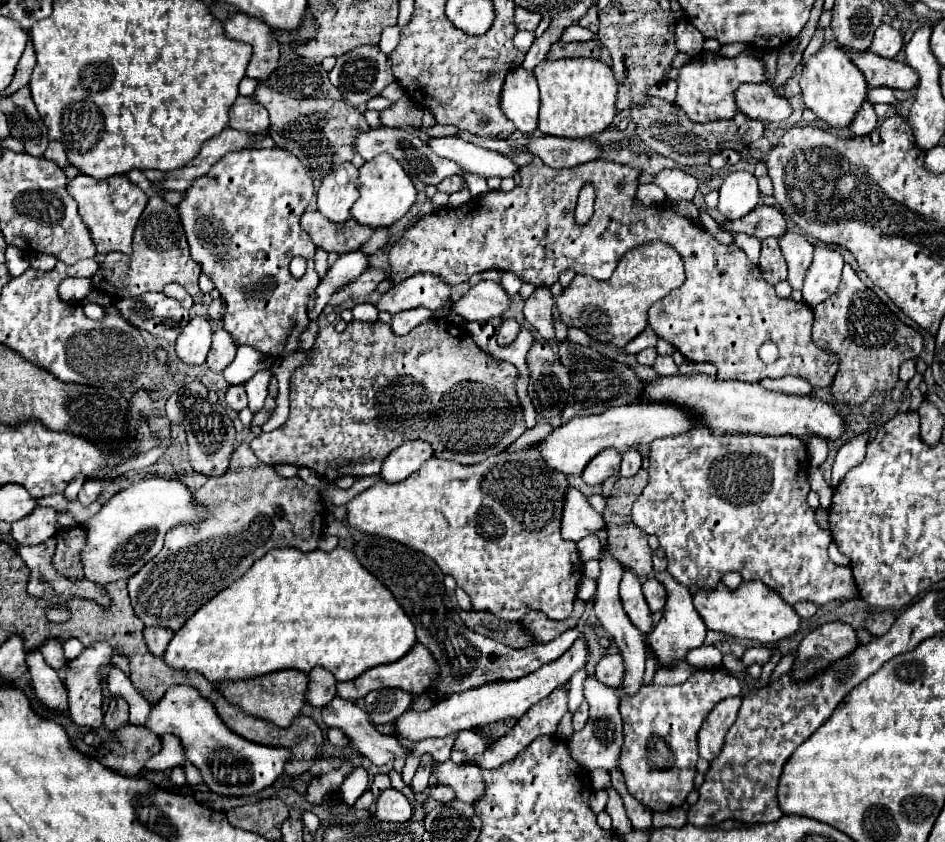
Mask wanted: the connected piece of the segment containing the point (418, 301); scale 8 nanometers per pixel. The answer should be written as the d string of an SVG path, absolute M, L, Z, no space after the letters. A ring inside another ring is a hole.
M414 274L400 284L394 284L376 304L378 310L386 310L390 314L410 310L410 308L430 308L438 310L450 304L452 286L440 276L432 274Z

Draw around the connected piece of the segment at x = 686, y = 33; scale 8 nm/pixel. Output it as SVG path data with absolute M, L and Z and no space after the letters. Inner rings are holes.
M680 22L676 26L676 44L680 52L686 52L690 56L700 54L702 52L702 44L704 44L704 36L698 28L694 28L688 22Z

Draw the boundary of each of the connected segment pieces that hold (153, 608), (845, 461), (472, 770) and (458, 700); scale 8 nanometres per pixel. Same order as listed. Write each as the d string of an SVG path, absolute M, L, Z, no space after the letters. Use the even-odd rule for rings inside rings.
M242 442L236 446L230 466L222 476L210 476L206 484L198 490L198 500L210 504L210 518L196 526L176 526L164 538L164 548L146 562L132 576L132 608L144 626L164 626L170 630L180 630L182 624L210 598L228 588L236 578L246 574L246 570L262 558L272 548L292 546L302 552L314 552L318 540L322 538L322 500L316 488L308 486L302 478L284 478L274 466L264 464L256 458L250 444Z
M872 429L856 434L854 438L850 438L846 444L842 444L838 448L836 460L834 460L834 468L832 468L832 486L836 488L840 484L840 480L844 478L844 474L854 468L856 464L860 464L864 460L864 452L866 452L866 442L870 438Z
M430 754L420 756L420 766L430 766L432 778L442 786L450 786L456 792L456 800L460 802L472 804L474 796L482 792L482 778L476 766L454 764L452 760L436 762Z
M576 640L572 644L572 648L560 656L558 660L554 660L554 664L546 664L540 670L518 678L518 680L510 680L506 684L484 684L472 690L466 690L462 694L452 694L440 702L436 702L430 710L426 712L414 712L408 710L402 718L398 718L392 726L394 736L398 738L406 738L412 742L418 742L422 738L442 738L442 736L454 736L460 730L466 728L482 728L488 724L494 724L498 720L506 720L506 718L520 718L524 716L530 706L534 706L536 702L544 700L554 688L566 684L574 672L582 670L586 664L586 642L584 640Z

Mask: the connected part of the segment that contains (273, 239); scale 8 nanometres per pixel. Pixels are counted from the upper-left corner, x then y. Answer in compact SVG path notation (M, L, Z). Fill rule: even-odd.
M252 148L252 150L246 150L246 152L228 152L206 176L198 178L188 190L186 190L186 196L184 200L178 204L178 212L182 216L182 224L184 224L184 232L186 232L186 238L188 238L188 244L190 244L190 256L194 256L196 262L200 262L202 266L202 272L206 276L210 276L210 280L216 284L216 288L220 290L222 294L222 300L226 304L226 312L224 312L224 330L230 332L230 336L234 338L234 344L236 346L252 346L256 348L262 356L266 358L286 358L294 352L300 352L300 336L302 332L308 328L310 324L310 318L308 318L308 302L310 302L310 294L318 288L318 282L320 282L320 276L316 274L314 270L314 252L316 252L316 246L314 242L310 240L310 236L302 230L300 226L300 216L304 212L304 208L308 206L308 202L312 200L314 196L314 186L312 186L312 178L306 174L306 168L300 164L300 160L290 154L288 150L282 150L282 148ZM294 256L304 256L306 262L308 262L308 268L306 268L306 274L302 278L294 278L288 270L290 266L290 260Z

